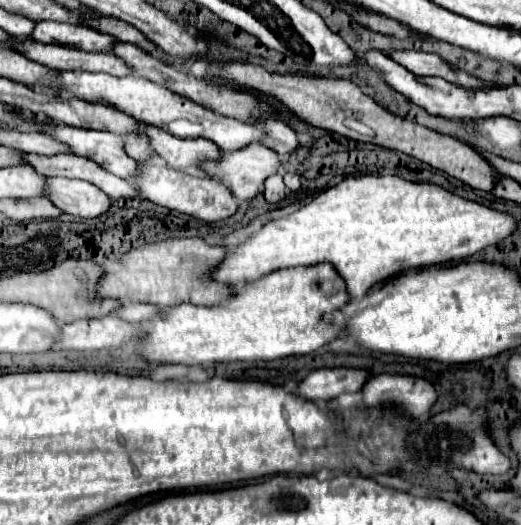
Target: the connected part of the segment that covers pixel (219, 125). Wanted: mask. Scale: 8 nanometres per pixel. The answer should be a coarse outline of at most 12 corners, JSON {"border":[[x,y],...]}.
{"border":[[60,71],[62,89],[224,151],[264,133],[138,75]]}

